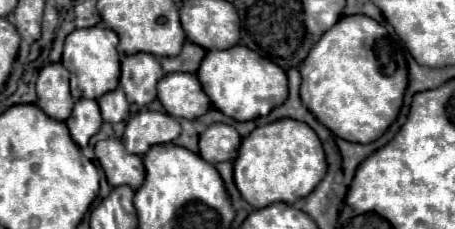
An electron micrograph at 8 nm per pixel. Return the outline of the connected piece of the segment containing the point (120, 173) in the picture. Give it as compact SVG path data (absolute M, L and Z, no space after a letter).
M101 140L95 144L95 156L111 186L131 186L137 190L145 180L143 158L129 154L121 140Z

